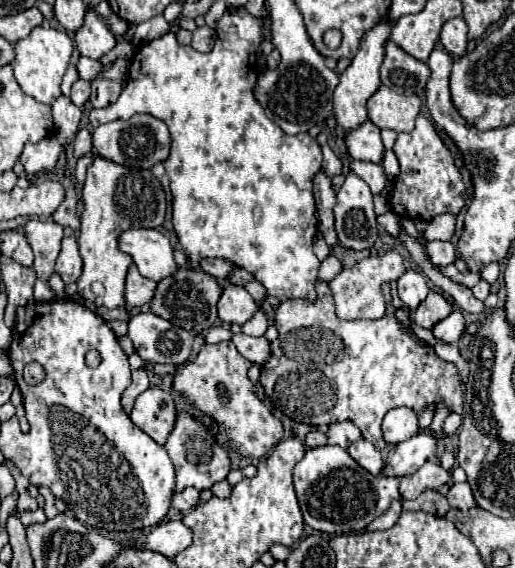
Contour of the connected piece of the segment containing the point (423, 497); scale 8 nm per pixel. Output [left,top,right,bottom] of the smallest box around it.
[401,490,449,516]

